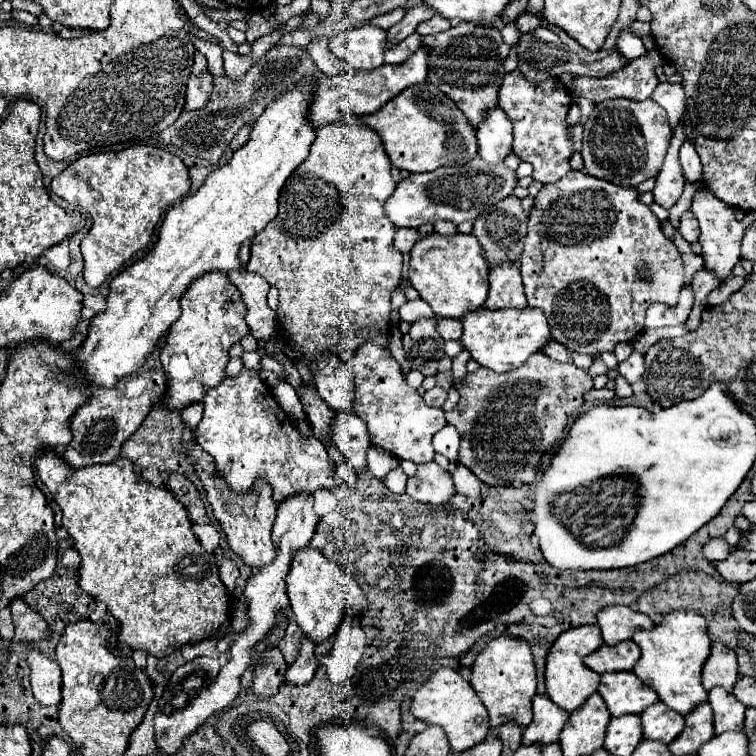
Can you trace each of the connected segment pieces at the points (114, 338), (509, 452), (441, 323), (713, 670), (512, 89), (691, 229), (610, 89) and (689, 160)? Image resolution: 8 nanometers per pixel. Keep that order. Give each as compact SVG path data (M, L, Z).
M302 82L300 88L286 92L274 104L270 104L260 116L260 120L256 120L250 132L250 140L240 150L234 152L228 164L224 164L216 172L210 172L206 182L198 188L198 192L176 202L166 212L154 248L140 262L128 266L110 282L110 294L106 298L108 308L96 318L92 318L84 346L74 352L74 360L80 366L84 366L90 384L112 388L120 378L134 374L144 364L146 356L154 350L154 346L158 346L162 334L180 316L180 298L198 276L212 270L228 272L228 270L244 268L238 258L238 250L242 242L254 238L258 232L262 232L262 228L266 228L268 222L276 218L280 190L286 178L306 160L310 144L316 138L316 130L306 120L308 102L312 100L312 90L314 90L314 82L312 84Z
M532 354L520 368L504 374L496 374L488 368L480 368L476 372L468 372L464 380L454 382L460 392L460 402L454 410L446 412L446 422L452 424L460 434L460 450L458 462L472 470L484 484L502 486L502 484L532 484L542 474L540 460L544 452L564 440L566 428L572 414L580 412L584 404L584 392L594 388L594 378L576 368L574 364L562 364L550 360L546 354Z
M438 320L438 332L444 340L460 340L462 324L460 320Z
M712 642L710 656L702 668L702 686L706 690L712 690L714 686L722 686L728 692L732 692L736 680L738 680L736 654L728 646L720 642Z
M514 70L502 80L498 106L508 114L510 122L514 124L512 150L520 160L534 166L534 180L542 184L552 184L570 170L570 158L574 154L574 142L566 126L570 102L572 98L558 78L548 78L542 84L530 84L524 80L524 76L520 76L518 70Z
M684 212L682 218L680 218L680 234L686 242L698 242L698 236L700 236L700 230L698 230L698 220L696 216L692 216L692 212Z
M650 50L648 56L626 64L624 68L612 72L606 78L574 78L572 88L574 96L584 96L594 104L600 104L608 98L628 98L628 100L646 100L658 86L654 74L656 66L664 64L664 56L658 50Z
M684 142L680 146L680 164L682 164L682 172L684 172L684 180L692 182L692 184L702 184L702 164L700 158L696 154L696 148L692 142Z

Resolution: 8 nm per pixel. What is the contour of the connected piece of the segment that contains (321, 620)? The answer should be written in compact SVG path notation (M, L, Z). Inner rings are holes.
M304 548L296 552L296 556L292 556L292 564L286 576L286 592L290 598L290 610L294 620L312 640L316 640L316 644L324 642L340 628L348 608L352 610L352 614L362 614L366 610L366 598L358 584L350 580L320 550L314 548Z

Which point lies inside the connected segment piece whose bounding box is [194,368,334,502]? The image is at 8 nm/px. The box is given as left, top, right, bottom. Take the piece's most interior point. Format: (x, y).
(243, 428)

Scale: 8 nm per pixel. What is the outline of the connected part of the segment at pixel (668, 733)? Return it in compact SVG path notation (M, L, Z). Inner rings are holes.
M656 702L652 706L648 706L642 714L642 734L648 740L658 740L664 744L670 744L680 730L684 728L684 716L670 710L666 704Z

